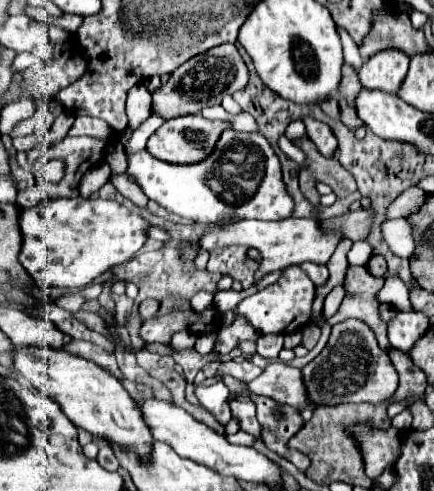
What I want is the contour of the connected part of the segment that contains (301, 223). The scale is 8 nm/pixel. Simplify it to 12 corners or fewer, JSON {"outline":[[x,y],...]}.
{"outline":[[310,218],[206,226],[200,248],[262,252],[254,282],[300,262],[326,264],[340,240]]}

